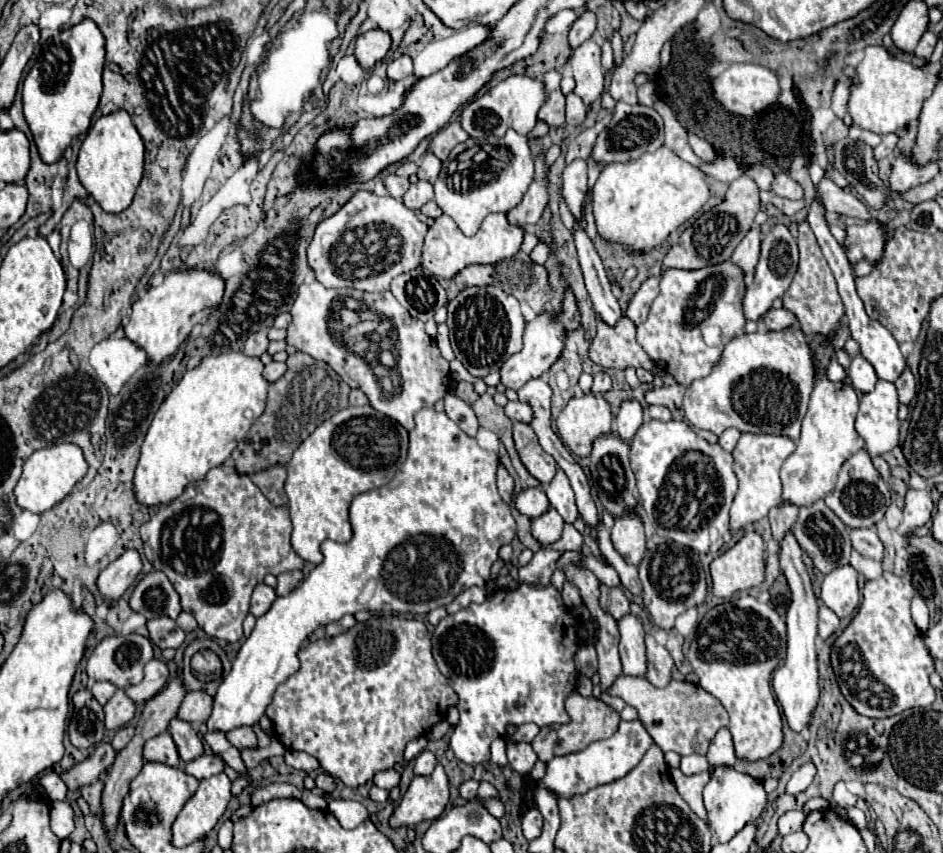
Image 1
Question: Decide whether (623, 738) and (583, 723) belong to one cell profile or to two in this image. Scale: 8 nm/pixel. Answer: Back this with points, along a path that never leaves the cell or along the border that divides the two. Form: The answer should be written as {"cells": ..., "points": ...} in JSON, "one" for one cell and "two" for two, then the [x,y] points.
{"cells":"two","points":[[547,763],[555,756],[564,756],[571,752],[578,752],[588,748],[593,742],[610,738],[617,731],[620,719]]}

